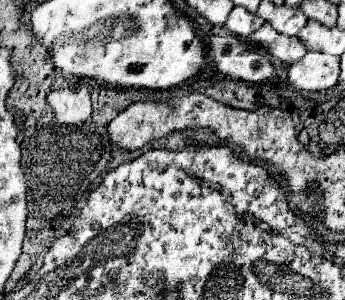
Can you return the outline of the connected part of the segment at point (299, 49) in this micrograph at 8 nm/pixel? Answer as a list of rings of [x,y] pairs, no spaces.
[[[263,24],[257,32],[253,32],[249,36],[249,40],[263,48],[267,54],[271,54],[273,58],[277,58],[279,62],[283,62],[285,66],[289,64],[295,64],[297,60],[301,60],[305,56],[305,48],[303,48],[303,42],[297,40],[297,38],[291,38],[291,36],[283,36],[279,32],[275,32],[271,28],[271,24]]]

